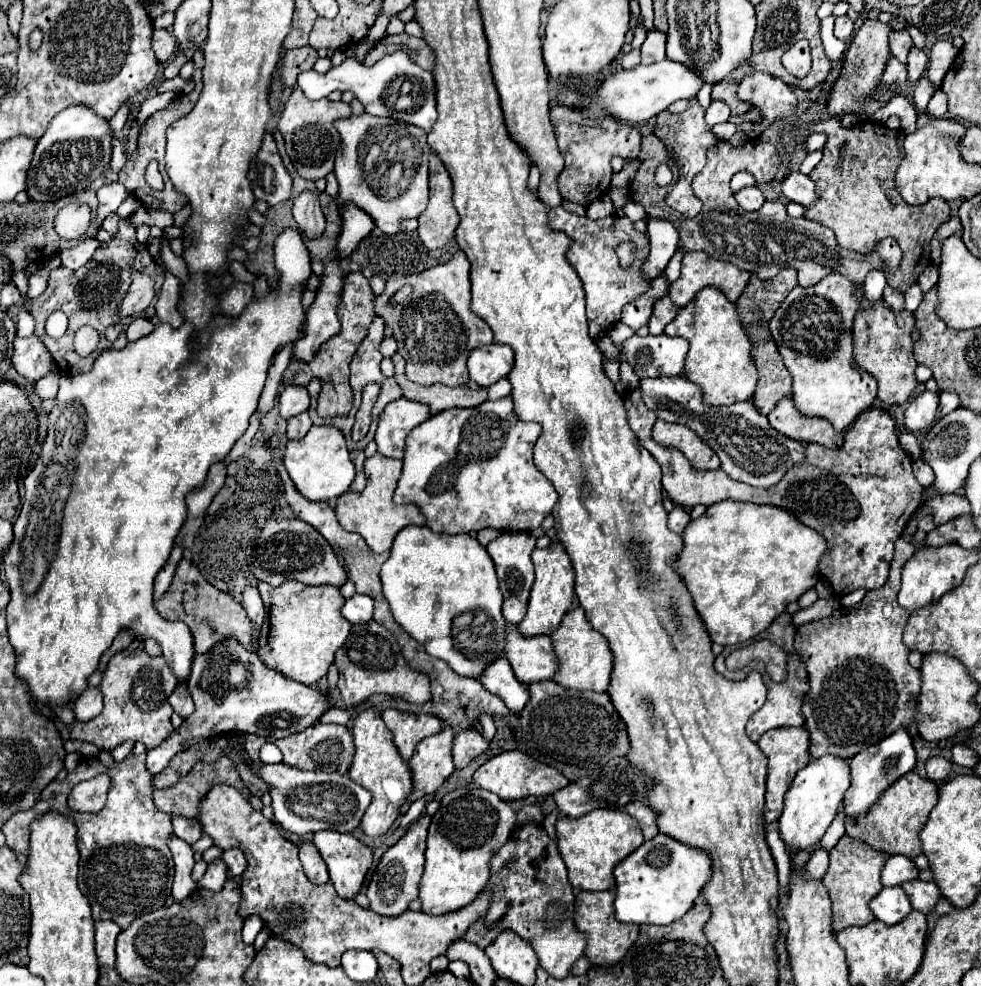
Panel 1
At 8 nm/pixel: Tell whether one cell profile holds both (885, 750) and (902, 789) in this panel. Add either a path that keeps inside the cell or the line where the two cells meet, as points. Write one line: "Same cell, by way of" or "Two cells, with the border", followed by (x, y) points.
Two cells, with the border (846, 819), (856, 820), (862, 813), (869, 813), (869, 810), (877, 804), (881, 794), (888, 790), (889, 786), (892, 786), (905, 774), (914, 771)

